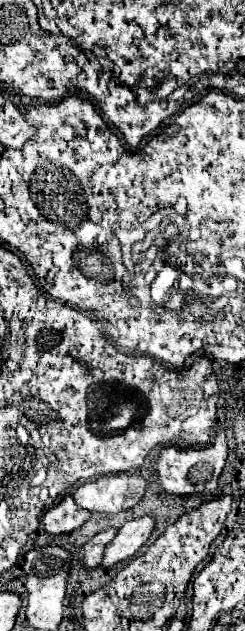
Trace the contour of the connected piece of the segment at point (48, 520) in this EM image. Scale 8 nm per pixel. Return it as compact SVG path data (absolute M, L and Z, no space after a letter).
M64 496L58 506L50 508L42 516L42 524L48 534L64 534L80 528L88 518L90 514L84 508L76 506L72 496Z

